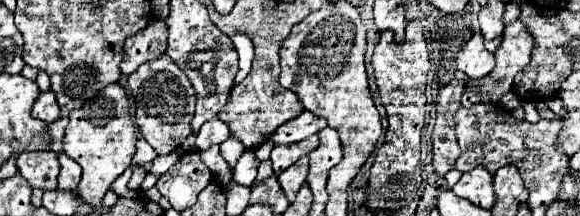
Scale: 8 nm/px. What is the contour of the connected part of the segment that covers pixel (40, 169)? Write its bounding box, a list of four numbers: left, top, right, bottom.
[18,151,60,189]

